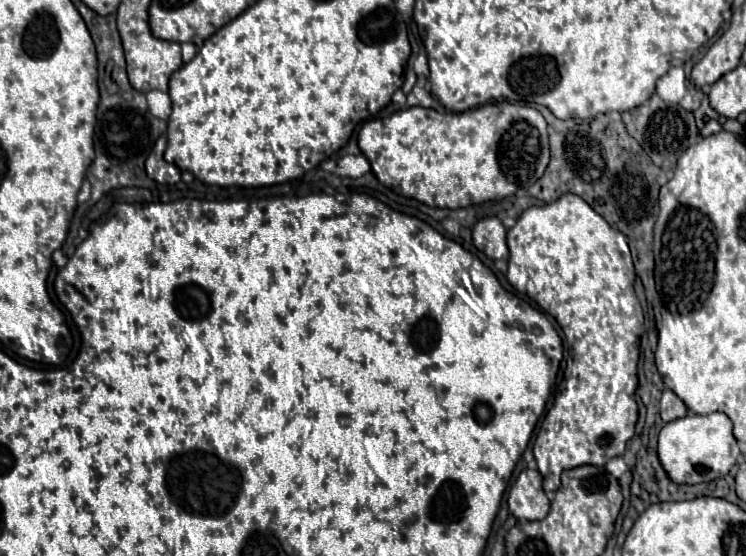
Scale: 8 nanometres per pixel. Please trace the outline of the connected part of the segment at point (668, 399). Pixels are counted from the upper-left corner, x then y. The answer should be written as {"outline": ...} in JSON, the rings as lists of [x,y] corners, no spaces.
{"outline":[[[666,387],[664,393],[662,393],[662,399],[660,399],[660,415],[662,415],[662,421],[668,423],[668,421],[674,421],[674,419],[680,419],[686,413],[688,413],[688,407],[684,405],[684,401],[674,391],[670,391]]]}

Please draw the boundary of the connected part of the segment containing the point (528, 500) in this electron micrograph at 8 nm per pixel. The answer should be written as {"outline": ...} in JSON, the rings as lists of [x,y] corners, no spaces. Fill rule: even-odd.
{"outline":[[[526,469],[518,475],[508,493],[508,507],[516,519],[538,521],[548,515],[550,501],[542,491],[542,477],[538,471]]]}

